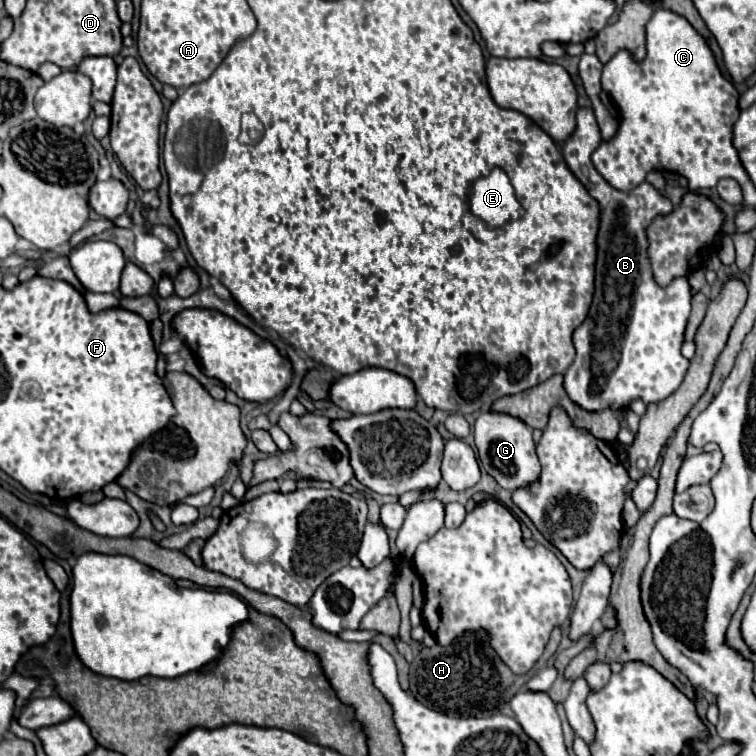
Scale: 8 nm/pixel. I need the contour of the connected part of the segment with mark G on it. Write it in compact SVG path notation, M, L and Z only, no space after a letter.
M486 408L474 424L474 440L482 466L502 488L514 490L538 480L540 464L536 456L536 444L532 440L532 428L522 424L522 420L502 412L490 412Z

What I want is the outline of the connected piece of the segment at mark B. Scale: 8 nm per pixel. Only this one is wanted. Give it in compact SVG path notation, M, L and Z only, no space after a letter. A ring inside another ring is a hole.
M580 108L576 112L576 130L574 134L562 142L562 156L572 170L572 174L586 186L590 196L600 204L600 228L598 228L598 260L596 260L596 292L586 320L574 330L574 346L576 358L564 374L564 388L568 396L588 412L600 412L604 408L622 410L632 400L640 398L644 404L660 402L668 398L682 384L690 360L686 360L680 352L684 344L684 330L690 316L690 300L692 290L688 278L674 278L668 286L660 286L654 280L650 258L648 258L648 236L646 228L656 216L666 216L674 210L672 202L662 196L650 182L642 182L630 192L620 192L606 184L604 176L594 168L590 156L602 142L600 128L594 118L592 108Z

